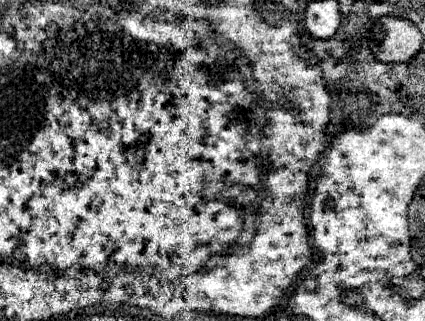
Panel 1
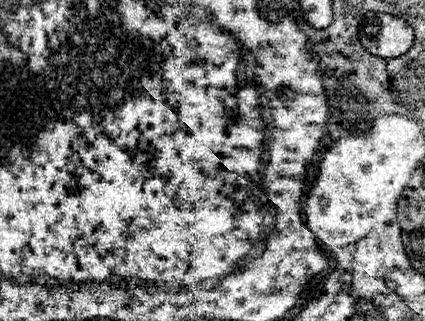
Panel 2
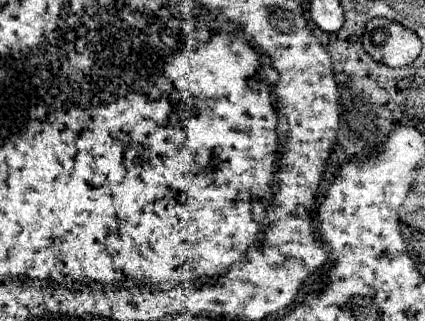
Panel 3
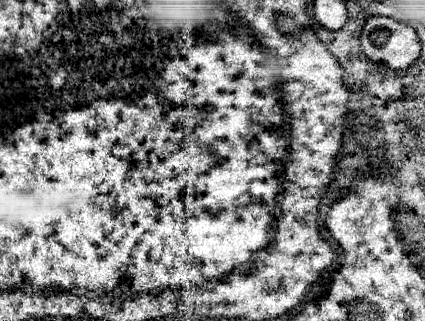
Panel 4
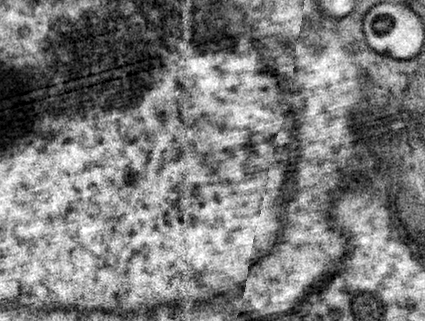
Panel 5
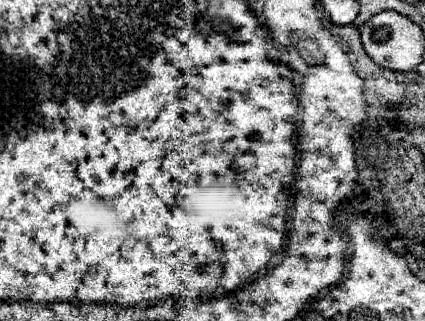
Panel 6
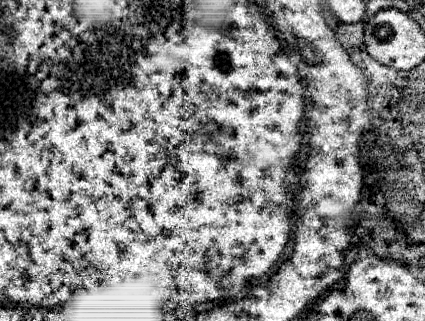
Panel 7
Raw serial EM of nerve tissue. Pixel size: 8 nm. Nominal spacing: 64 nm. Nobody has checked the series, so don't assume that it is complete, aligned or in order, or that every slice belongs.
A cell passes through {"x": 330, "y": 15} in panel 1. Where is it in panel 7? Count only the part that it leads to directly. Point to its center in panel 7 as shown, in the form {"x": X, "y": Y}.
{"x": 347, "y": 7}

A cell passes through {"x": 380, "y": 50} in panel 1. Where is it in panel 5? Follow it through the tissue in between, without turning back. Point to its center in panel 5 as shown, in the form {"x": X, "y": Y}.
{"x": 395, "y": 30}

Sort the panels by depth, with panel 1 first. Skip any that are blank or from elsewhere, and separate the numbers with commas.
1, 2, 3, 4, 5, 6, 7

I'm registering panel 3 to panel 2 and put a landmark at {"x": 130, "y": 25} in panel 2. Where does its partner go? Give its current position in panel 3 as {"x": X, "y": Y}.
{"x": 137, "y": 32}

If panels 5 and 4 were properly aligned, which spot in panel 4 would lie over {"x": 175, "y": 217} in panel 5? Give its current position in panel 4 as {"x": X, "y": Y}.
{"x": 178, "y": 206}

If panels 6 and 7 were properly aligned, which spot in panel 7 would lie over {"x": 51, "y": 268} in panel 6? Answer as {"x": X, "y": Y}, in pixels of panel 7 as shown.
{"x": 51, "y": 268}

